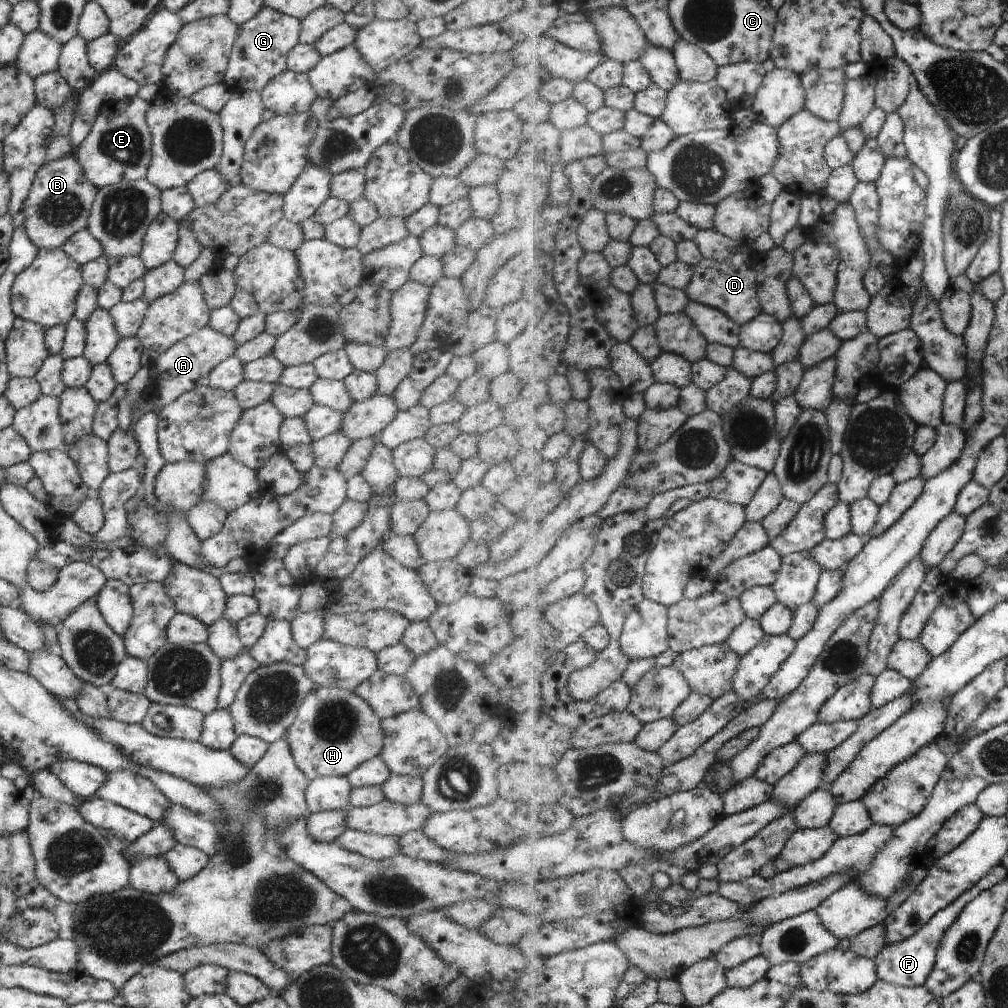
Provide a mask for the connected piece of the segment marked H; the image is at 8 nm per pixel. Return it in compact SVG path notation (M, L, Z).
M316 687L302 702L297 711L294 723L285 733L289 748L297 768L310 782L319 777L348 777L364 762L379 757L384 745L384 734L381 719L374 710L354 691L335 687Z

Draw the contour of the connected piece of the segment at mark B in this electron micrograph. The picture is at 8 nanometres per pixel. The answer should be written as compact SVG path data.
M76 156L44 163L35 175L30 195L20 212L25 216L27 236L39 249L61 248L75 233L88 227L91 207L99 189L84 175Z

